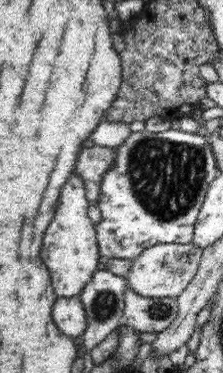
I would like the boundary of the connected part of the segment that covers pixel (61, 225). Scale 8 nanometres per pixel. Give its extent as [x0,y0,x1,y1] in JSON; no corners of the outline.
[41,175,100,298]

